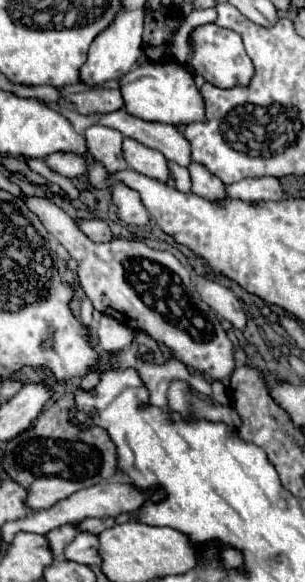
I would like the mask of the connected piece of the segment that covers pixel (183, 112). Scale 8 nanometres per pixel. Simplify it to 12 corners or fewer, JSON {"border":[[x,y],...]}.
{"border":[[145,60],[119,78],[125,110],[185,126],[205,118],[191,74]]}

